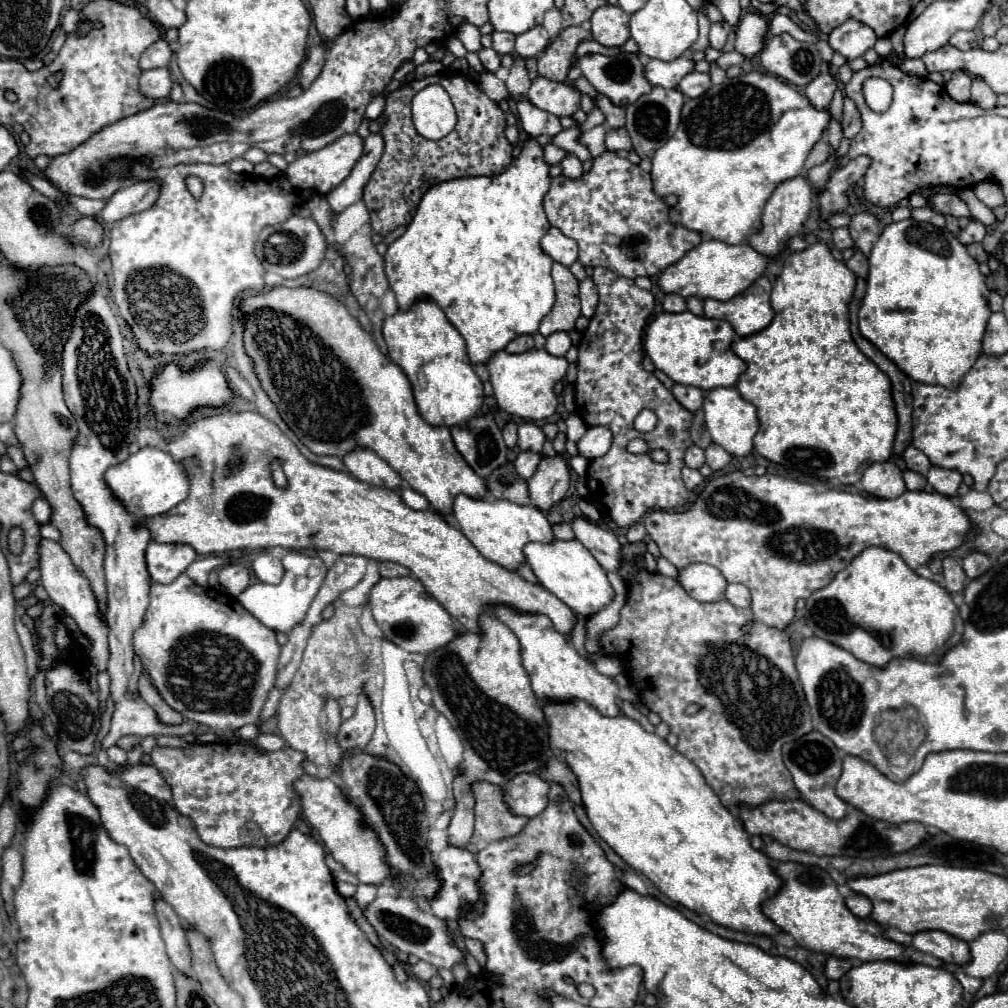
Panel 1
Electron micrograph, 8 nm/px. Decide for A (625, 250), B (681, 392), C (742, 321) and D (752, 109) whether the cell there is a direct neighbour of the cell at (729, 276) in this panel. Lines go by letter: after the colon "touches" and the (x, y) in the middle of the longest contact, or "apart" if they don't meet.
A: touches (682, 256)
B: apart
C: touches (735, 295)
D: touches (724, 241)

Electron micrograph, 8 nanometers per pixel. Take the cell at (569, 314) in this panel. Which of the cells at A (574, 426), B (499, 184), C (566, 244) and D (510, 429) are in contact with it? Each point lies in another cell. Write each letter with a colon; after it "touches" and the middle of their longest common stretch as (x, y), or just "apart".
A: apart
B: touches (555, 296)
C: touches (561, 263)
D: apart

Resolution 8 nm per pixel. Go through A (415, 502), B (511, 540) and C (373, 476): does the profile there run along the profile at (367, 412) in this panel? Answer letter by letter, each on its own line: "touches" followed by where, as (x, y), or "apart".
A: touches (420, 493)
B: touches (464, 495)
C: touches (380, 457)

